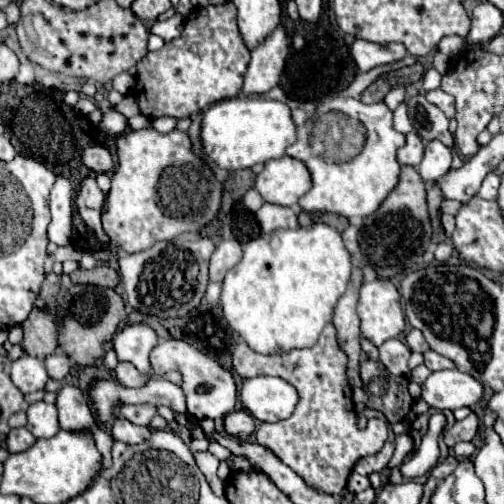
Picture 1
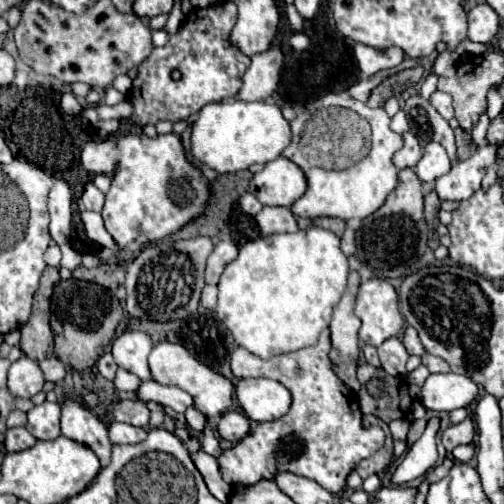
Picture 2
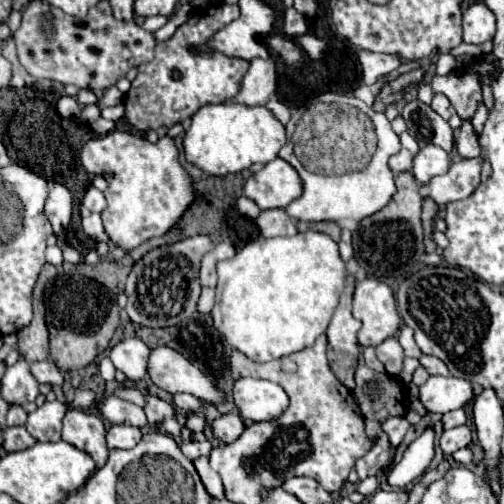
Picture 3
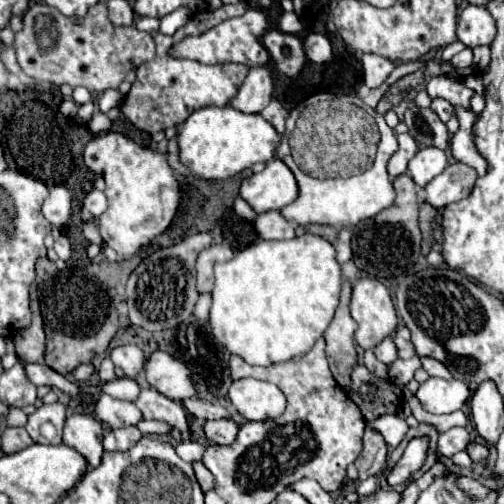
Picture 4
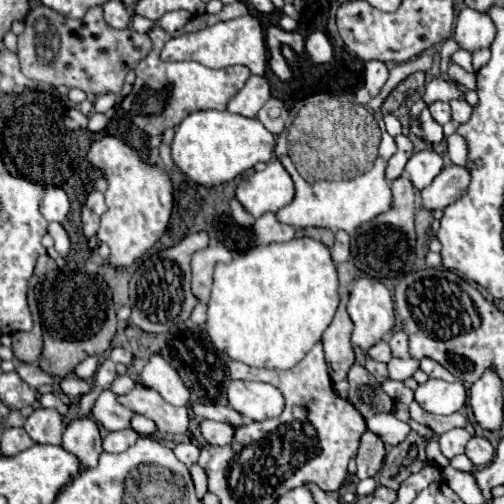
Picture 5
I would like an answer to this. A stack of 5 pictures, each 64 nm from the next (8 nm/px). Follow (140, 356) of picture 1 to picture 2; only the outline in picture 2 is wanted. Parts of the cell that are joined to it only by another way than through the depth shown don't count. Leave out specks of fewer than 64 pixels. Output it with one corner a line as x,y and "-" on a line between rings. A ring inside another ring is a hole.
124,332
118,336
112,344
112,356
114,362
136,374
140,380
150,380
150,368
148,368
148,354
152,350
152,340
144,332

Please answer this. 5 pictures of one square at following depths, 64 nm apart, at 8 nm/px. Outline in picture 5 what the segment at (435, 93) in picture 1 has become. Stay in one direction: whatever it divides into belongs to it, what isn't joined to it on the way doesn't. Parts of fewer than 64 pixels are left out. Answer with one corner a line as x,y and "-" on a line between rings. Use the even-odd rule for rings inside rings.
434,102
434,104
428,106
428,108
430,108
432,118
434,118
440,126
444,126
446,122
450,122
450,104
448,104
448,102

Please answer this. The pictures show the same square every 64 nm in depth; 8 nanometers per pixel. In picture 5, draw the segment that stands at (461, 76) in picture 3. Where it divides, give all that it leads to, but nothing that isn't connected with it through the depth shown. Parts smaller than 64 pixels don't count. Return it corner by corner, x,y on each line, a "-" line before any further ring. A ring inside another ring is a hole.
432,80
426,84
424,88
424,94
422,94
422,100
452,100
452,98
462,98
462,94
458,92
456,84
450,84
450,82
444,82
444,80

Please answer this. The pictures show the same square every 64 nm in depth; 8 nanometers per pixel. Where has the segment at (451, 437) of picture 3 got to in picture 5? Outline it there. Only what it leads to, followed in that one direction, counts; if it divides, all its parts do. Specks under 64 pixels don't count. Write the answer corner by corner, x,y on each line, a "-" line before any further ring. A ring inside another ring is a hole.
454,428
440,436
440,450
448,458
464,454
464,446
468,444
468,440
470,440
470,434
464,428

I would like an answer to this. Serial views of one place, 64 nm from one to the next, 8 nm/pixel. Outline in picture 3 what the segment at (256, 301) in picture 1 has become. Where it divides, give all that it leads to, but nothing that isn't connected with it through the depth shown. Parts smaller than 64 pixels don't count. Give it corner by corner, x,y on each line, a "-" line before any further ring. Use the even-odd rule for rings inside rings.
310,230
302,234
298,232
292,238
258,238
238,250
234,258
220,262
216,270
216,304
212,308
214,328
232,348
242,352
252,362
270,362
310,348
314,340
326,332
346,278
338,244
328,234

